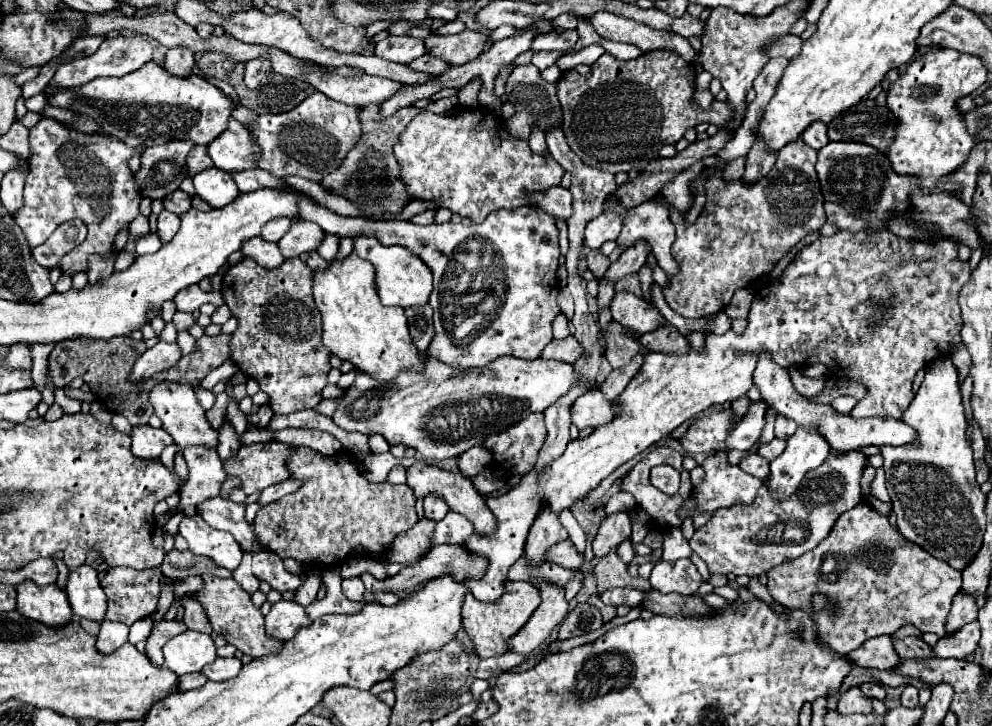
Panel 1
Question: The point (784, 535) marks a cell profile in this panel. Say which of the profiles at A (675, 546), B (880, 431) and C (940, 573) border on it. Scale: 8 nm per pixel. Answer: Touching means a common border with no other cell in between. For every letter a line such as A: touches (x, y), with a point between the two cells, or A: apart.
A: touches (690, 546)
B: touches (850, 450)
C: touches (820, 541)

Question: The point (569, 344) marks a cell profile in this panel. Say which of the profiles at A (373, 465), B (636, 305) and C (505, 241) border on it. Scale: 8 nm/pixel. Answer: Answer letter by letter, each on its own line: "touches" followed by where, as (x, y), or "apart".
A: apart
B: apart
C: touches (544, 347)

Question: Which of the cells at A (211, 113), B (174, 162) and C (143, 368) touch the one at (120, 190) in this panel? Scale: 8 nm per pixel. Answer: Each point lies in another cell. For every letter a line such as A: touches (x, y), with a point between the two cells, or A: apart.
A: touches (123, 140)
B: touches (137, 185)
C: apart

